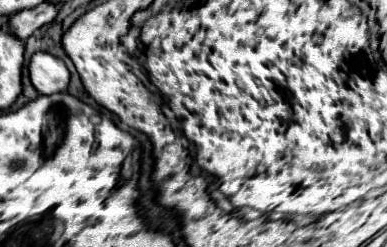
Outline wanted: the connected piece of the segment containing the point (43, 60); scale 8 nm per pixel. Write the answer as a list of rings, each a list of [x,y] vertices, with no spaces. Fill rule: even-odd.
[[[35,52],[31,56],[29,76],[39,94],[51,94],[51,92],[65,90],[71,78],[65,62],[49,52]]]

